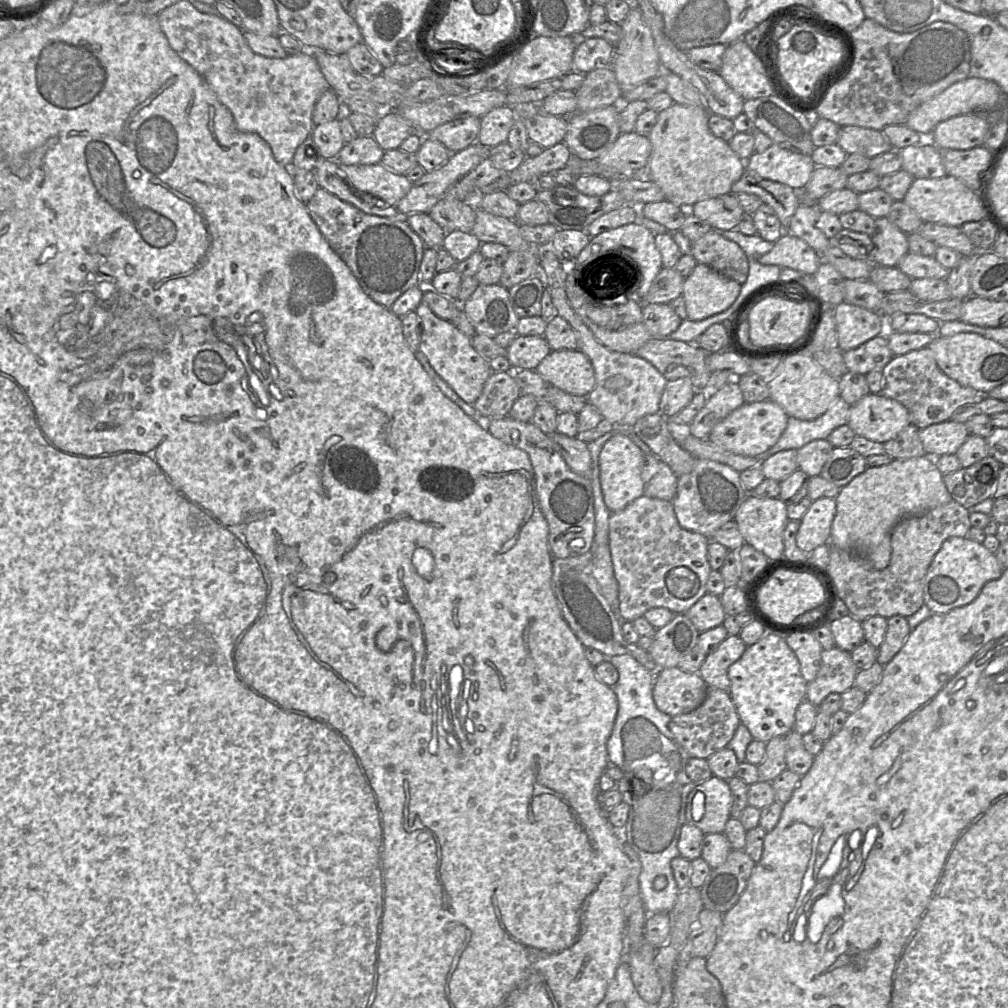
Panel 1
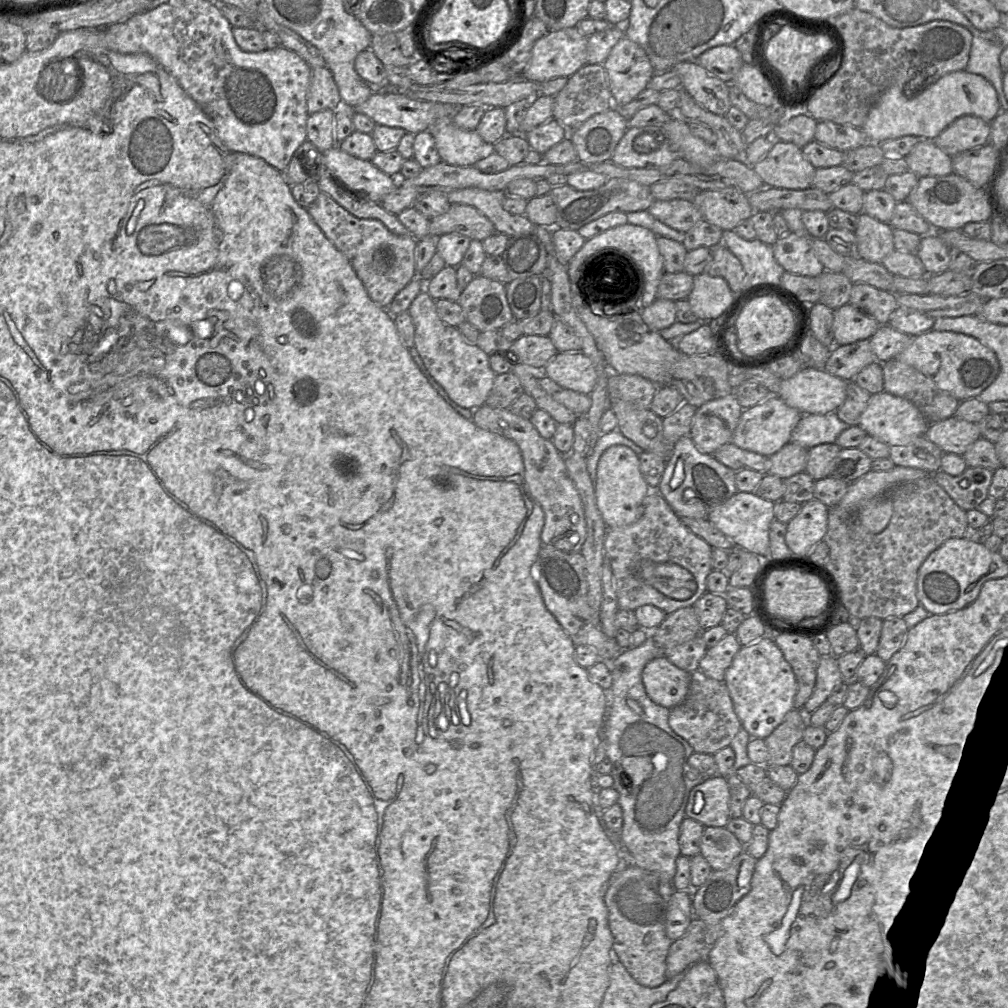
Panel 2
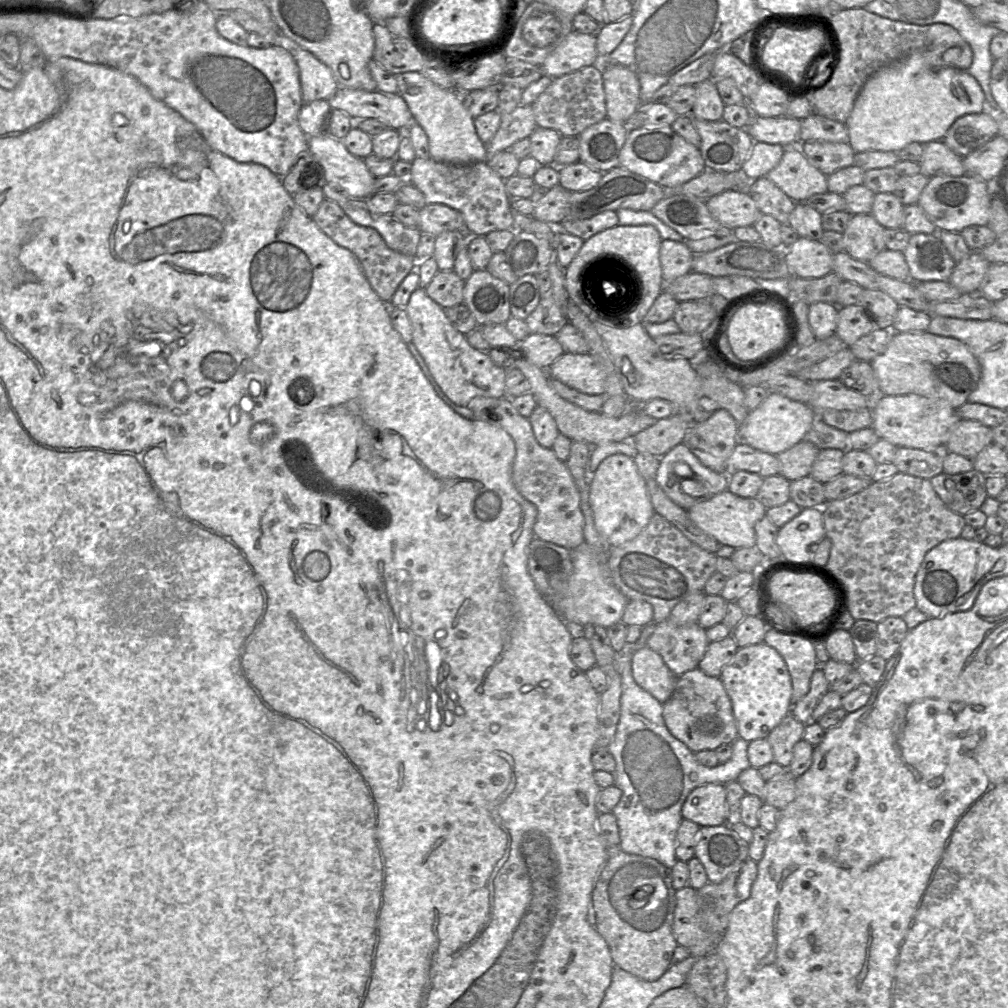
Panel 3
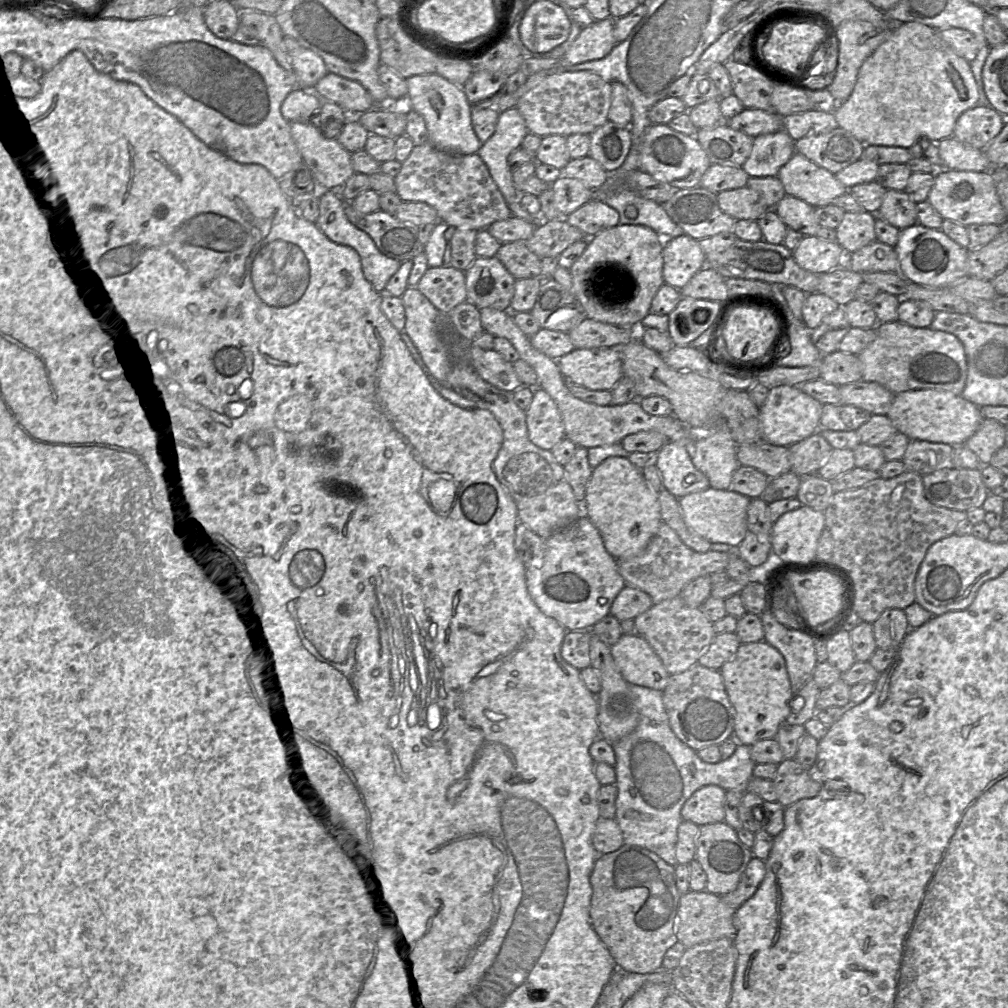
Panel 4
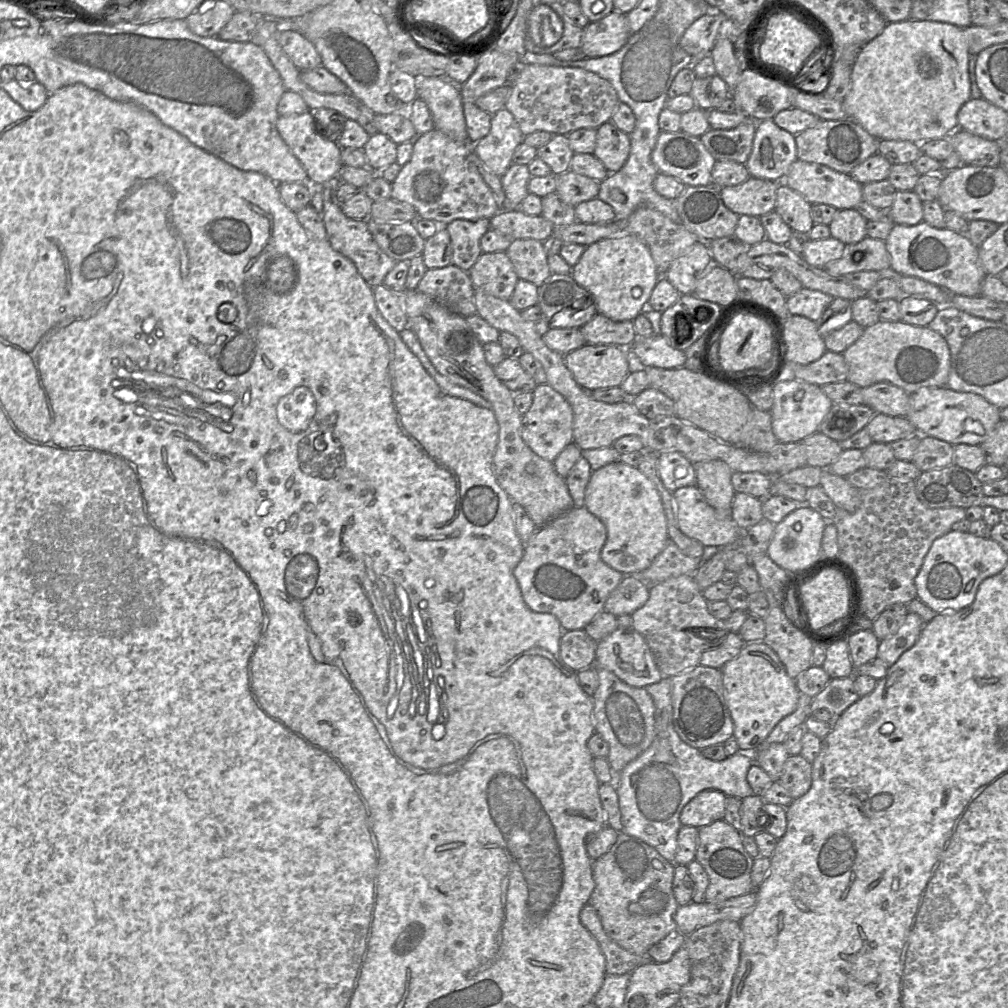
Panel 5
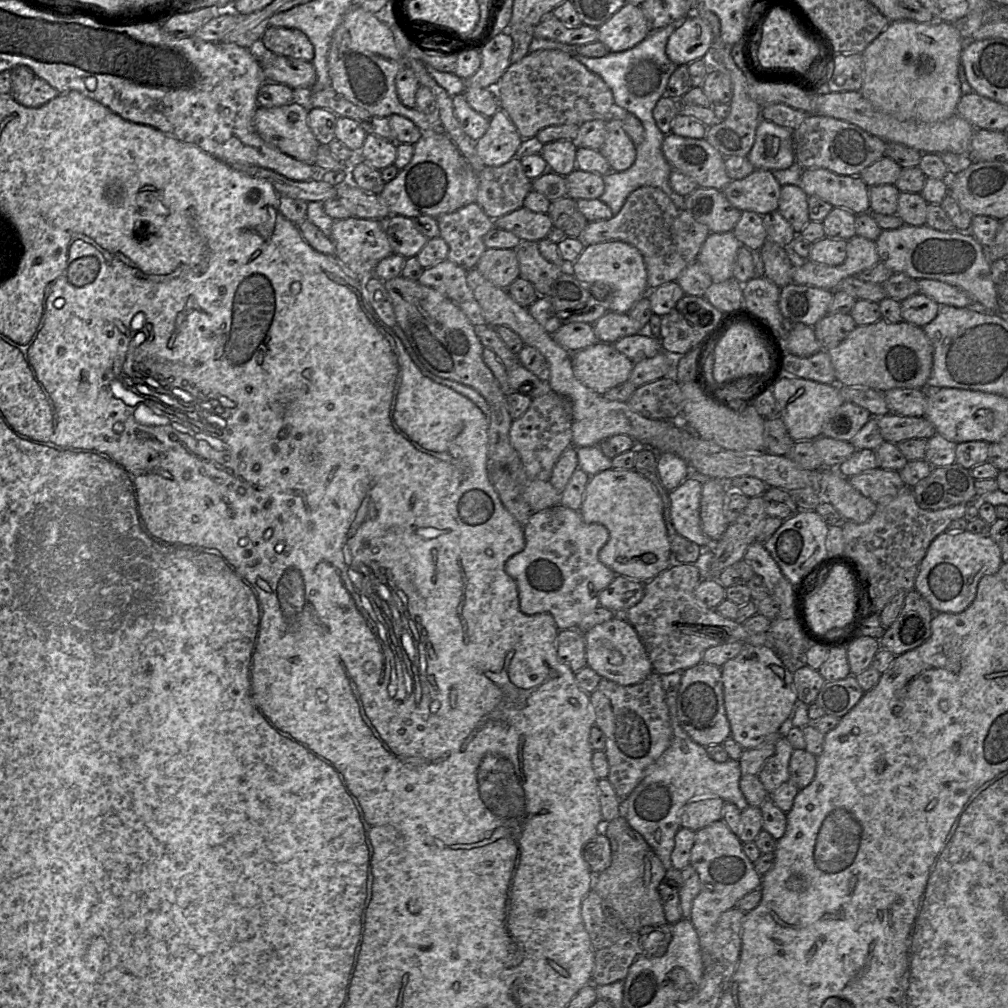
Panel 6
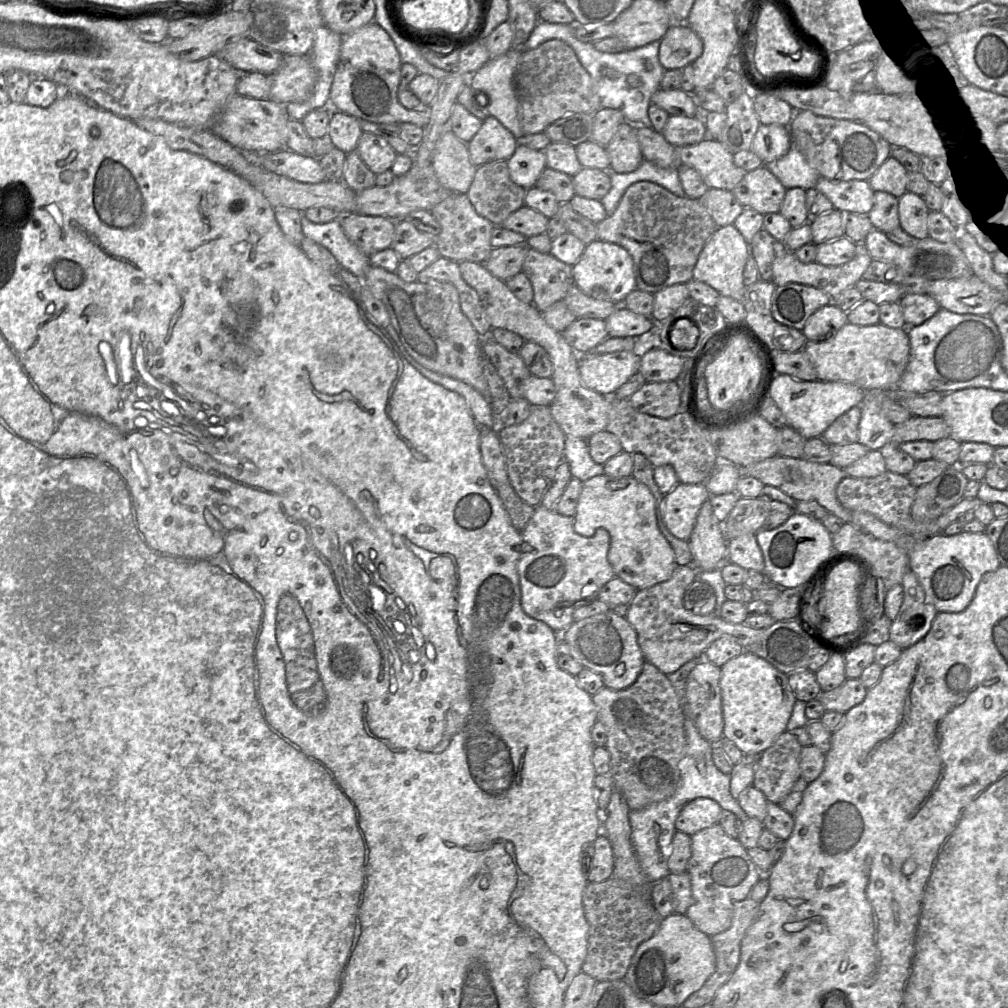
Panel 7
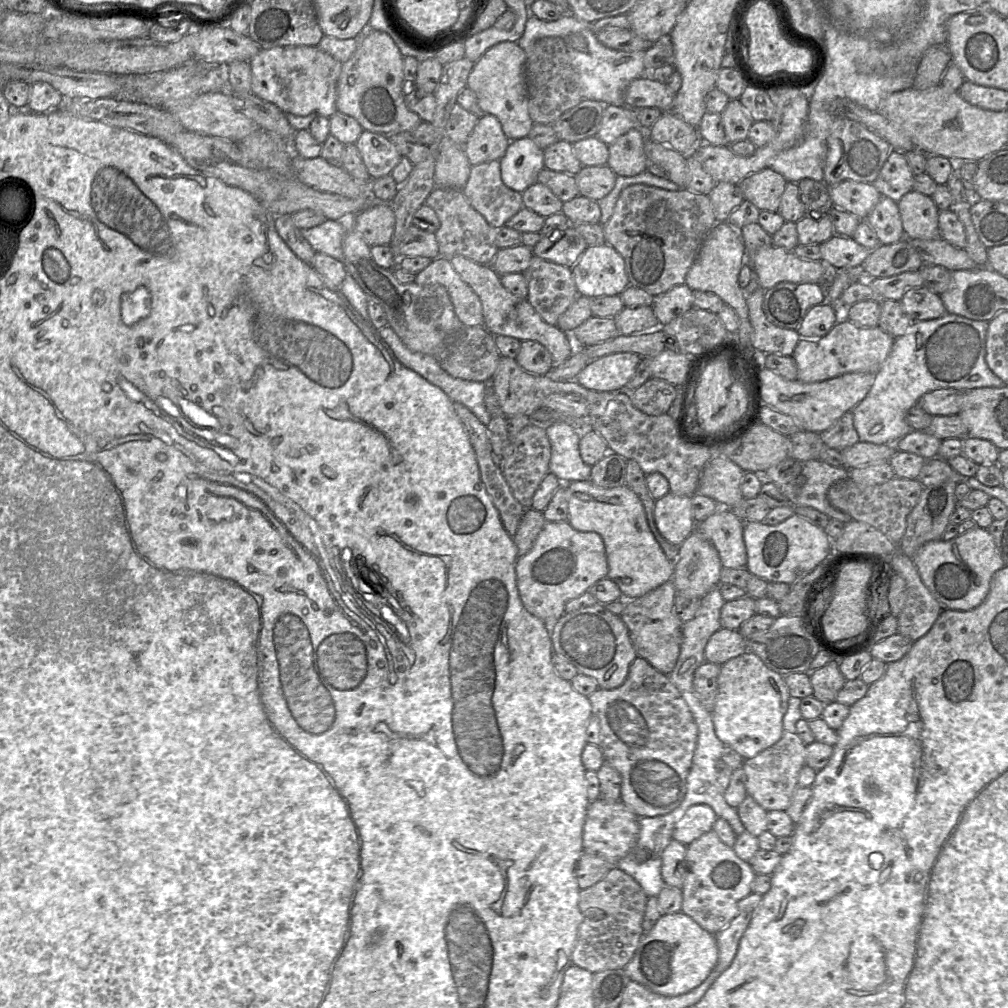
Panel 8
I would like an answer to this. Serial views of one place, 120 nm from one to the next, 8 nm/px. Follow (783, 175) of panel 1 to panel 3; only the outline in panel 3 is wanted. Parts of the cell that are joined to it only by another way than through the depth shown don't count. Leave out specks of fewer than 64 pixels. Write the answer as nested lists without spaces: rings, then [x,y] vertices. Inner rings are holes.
[[[786,146],[780,162],[766,176],[795,202],[804,202],[815,194],[828,191],[827,176],[808,160],[798,146]]]

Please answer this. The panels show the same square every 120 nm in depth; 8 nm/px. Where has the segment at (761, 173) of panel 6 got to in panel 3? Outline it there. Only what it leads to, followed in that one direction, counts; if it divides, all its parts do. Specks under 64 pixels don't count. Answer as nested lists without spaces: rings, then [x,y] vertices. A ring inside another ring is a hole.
[[[725,190],[706,200],[711,215],[728,229],[753,225],[761,212],[747,191]]]

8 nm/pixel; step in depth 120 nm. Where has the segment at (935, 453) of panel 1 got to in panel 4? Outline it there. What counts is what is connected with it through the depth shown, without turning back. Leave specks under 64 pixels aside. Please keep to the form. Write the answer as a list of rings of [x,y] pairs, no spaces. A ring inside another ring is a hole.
[[[984,418],[977,431],[965,442],[983,465],[989,464],[992,455],[1005,442],[1006,427],[994,419]]]

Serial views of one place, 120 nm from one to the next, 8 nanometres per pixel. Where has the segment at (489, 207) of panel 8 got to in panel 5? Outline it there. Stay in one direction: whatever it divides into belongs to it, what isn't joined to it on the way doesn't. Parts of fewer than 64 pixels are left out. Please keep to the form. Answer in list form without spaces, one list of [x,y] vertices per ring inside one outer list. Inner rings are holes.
[[[511,164],[506,173],[501,177],[505,193],[503,210],[520,209],[522,201],[529,194],[528,182],[531,177],[527,165]]]

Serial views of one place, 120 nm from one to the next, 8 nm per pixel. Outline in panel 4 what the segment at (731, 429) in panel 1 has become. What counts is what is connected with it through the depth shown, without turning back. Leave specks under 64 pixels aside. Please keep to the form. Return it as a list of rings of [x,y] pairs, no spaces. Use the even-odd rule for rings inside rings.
[[[778,386],[770,389],[765,404],[760,408],[760,425],[762,441],[790,447],[820,429],[823,404],[796,386]]]

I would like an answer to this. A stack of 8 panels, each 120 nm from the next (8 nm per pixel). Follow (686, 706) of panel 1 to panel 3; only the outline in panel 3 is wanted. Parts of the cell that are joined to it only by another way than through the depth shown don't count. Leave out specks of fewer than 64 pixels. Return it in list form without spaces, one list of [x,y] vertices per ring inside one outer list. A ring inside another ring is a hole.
[[[648,646],[634,652],[631,660],[632,676],[635,682],[661,703],[672,696],[677,677],[663,658]]]

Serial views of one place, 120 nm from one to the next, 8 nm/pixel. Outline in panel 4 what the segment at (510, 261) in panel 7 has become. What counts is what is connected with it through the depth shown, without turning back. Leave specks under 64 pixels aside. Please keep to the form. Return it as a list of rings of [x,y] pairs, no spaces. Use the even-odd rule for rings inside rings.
[[[477,257],[465,272],[467,301],[478,309],[510,311],[516,279],[496,257]]]

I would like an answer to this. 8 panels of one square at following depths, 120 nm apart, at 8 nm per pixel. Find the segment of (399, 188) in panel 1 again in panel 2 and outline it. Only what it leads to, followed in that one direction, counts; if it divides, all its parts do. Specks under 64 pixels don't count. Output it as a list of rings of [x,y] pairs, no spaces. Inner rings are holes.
[[[338,145],[322,153],[323,165],[334,179],[353,194],[362,195],[364,198],[381,204],[383,198],[397,185],[398,177],[392,177],[374,166],[370,160],[356,158],[341,150]]]

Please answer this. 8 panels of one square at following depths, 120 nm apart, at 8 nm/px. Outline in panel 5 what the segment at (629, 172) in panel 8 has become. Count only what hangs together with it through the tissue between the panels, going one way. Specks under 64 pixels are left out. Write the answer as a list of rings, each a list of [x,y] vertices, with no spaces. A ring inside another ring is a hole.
[[[612,121],[597,129],[594,155],[603,163],[609,173],[619,171],[630,154],[630,135],[617,128]]]

